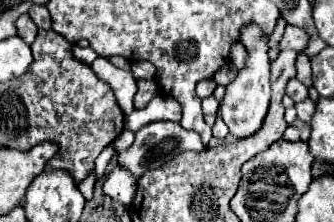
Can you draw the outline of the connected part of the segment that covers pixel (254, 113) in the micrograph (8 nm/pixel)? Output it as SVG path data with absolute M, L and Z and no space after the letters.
M249 25L243 29L241 43L247 47L249 59L245 63L245 69L239 71L237 77L227 85L227 93L221 103L223 121L227 123L231 135L239 137L239 139L253 135L261 127L263 117L269 107L269 57L267 57L269 47L267 47L267 39L263 37L263 33L257 25Z

